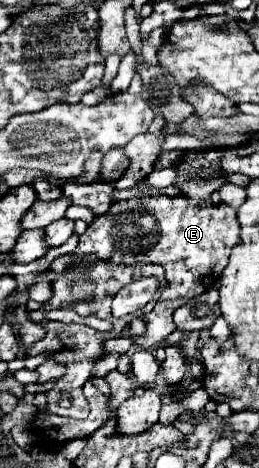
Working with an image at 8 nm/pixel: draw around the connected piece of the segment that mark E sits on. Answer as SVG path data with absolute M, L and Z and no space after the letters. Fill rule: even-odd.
M150 196L114 202L104 216L96 216L86 228L76 250L56 258L50 268L62 274L76 260L86 256L96 256L98 260L116 264L160 264L166 272L168 288L162 292L154 309L141 317L146 322L146 332L142 336L132 336L136 346L152 350L176 330L172 310L186 304L190 298L200 296L220 278L220 272L226 268L228 256L238 242L240 224L236 220L236 210L228 204L214 206L210 200L198 202L184 196Z

